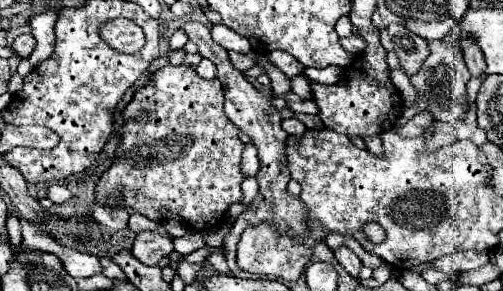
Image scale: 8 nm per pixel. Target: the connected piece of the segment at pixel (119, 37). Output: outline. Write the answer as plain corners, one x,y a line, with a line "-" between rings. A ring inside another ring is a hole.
110,20
102,26
100,34
118,52
138,52
144,46
144,32
132,20

